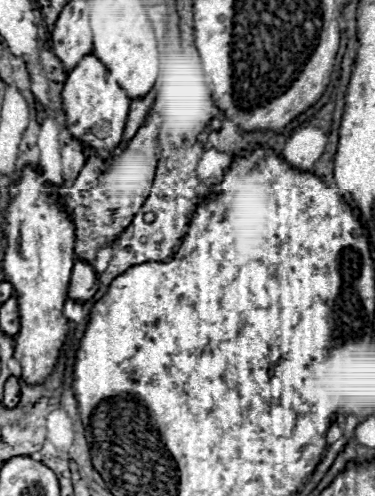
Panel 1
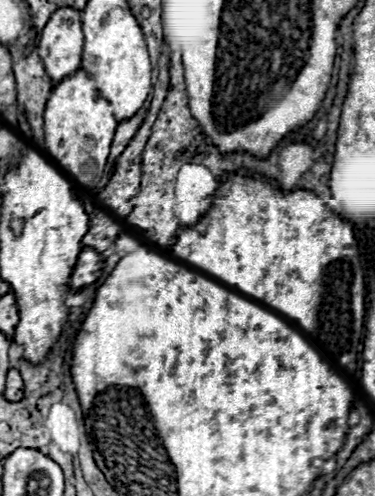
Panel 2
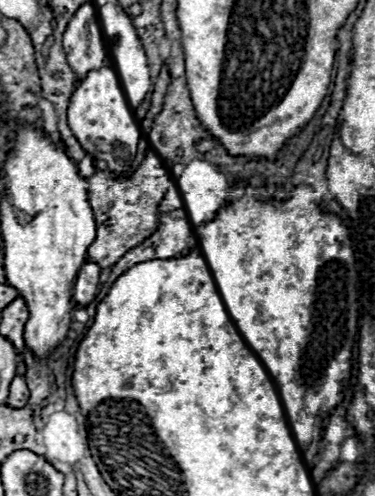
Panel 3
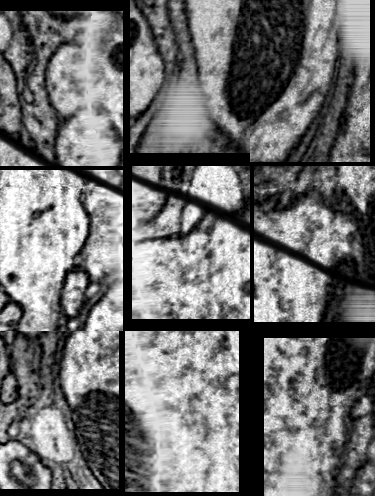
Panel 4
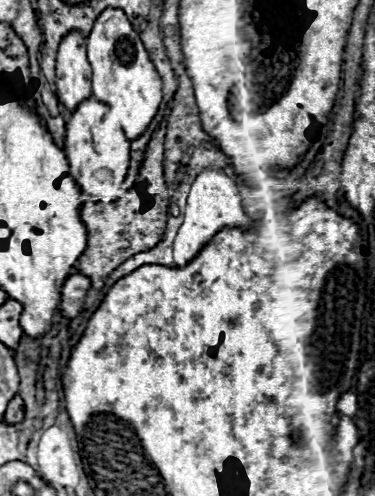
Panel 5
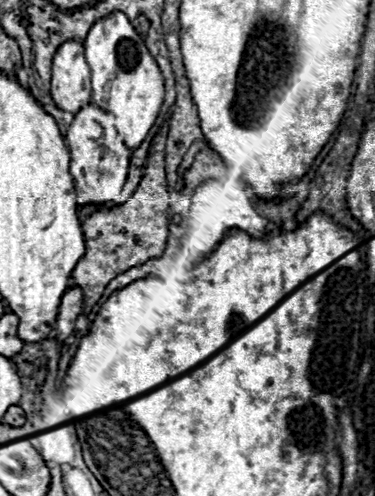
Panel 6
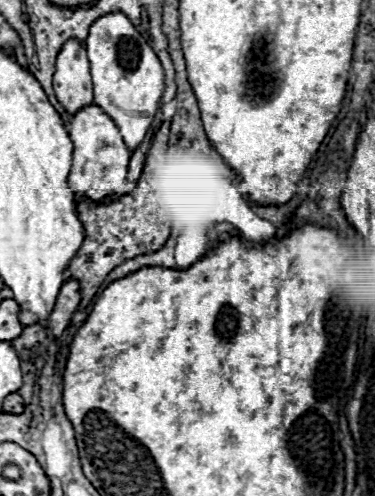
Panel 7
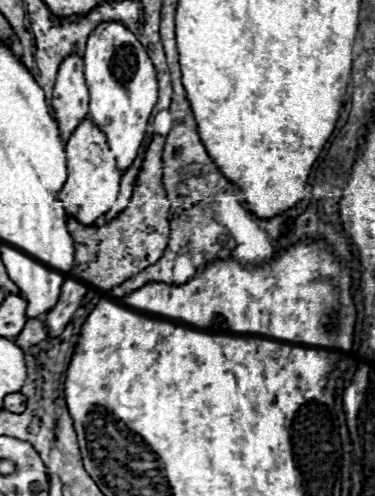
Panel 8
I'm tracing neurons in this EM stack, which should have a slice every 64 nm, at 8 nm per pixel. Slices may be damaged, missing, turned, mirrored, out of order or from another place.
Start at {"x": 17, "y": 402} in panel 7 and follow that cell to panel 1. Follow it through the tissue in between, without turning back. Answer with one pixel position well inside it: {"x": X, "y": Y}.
{"x": 11, "y": 398}

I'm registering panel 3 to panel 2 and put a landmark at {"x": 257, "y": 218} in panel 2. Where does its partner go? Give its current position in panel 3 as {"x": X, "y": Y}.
{"x": 259, "y": 210}

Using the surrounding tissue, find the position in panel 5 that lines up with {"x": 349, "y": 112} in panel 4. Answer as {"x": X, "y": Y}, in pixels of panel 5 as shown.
{"x": 356, "y": 111}

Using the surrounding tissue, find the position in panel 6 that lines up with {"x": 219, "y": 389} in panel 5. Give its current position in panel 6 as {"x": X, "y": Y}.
{"x": 219, "y": 365}

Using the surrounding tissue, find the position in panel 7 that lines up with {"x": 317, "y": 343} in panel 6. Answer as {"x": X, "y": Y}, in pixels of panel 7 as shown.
{"x": 318, "y": 355}

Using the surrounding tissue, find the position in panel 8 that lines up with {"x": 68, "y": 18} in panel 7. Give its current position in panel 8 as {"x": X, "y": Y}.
{"x": 67, "y": 23}

